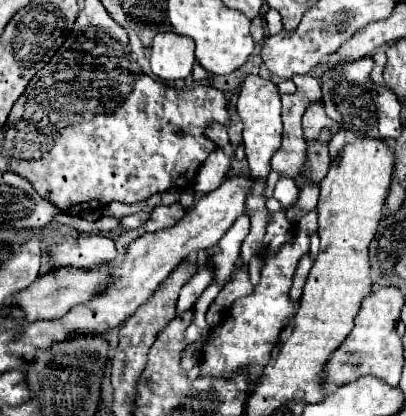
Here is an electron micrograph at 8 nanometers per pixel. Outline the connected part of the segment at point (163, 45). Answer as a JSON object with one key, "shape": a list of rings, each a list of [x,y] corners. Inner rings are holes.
{"shape":[[[160,32],[152,42],[150,66],[152,72],[162,80],[178,80],[190,76],[194,60],[192,38],[184,38],[174,32]]]}

